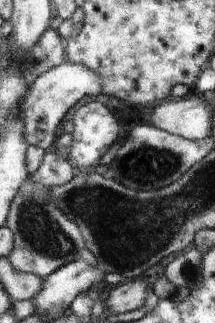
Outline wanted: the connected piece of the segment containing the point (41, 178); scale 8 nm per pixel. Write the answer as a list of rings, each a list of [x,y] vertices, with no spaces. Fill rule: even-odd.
[[[54,148],[46,150],[40,167],[27,177],[40,187],[48,188],[69,183],[74,177],[71,164],[65,156],[60,156]]]

